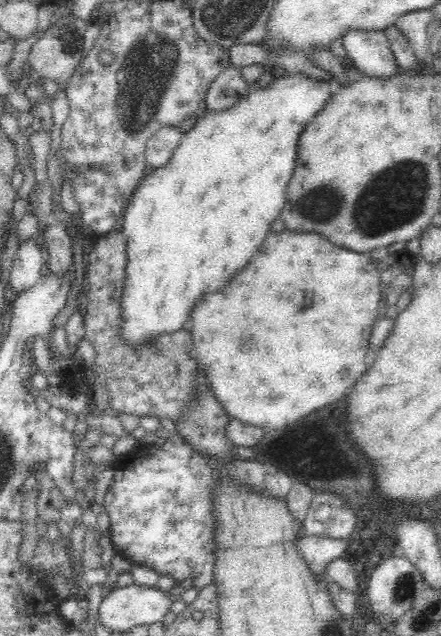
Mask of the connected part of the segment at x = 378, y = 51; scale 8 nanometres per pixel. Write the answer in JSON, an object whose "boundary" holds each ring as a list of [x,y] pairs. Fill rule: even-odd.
{"boundary":[[[354,28],[342,32],[347,58],[362,74],[390,76],[401,72],[383,30]]]}

